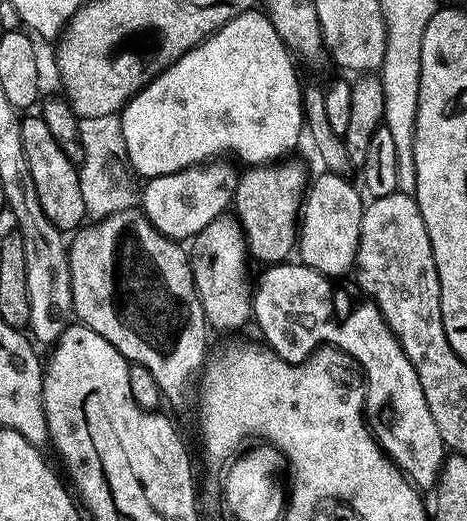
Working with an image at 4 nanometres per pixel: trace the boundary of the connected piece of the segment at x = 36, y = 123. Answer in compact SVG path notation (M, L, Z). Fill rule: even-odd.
M27 114L22 117L21 139L45 217L62 233L74 233L88 219L84 199L81 198L79 168L69 158L65 158L65 150L57 146L57 141L53 139L49 126L45 126L42 115Z

